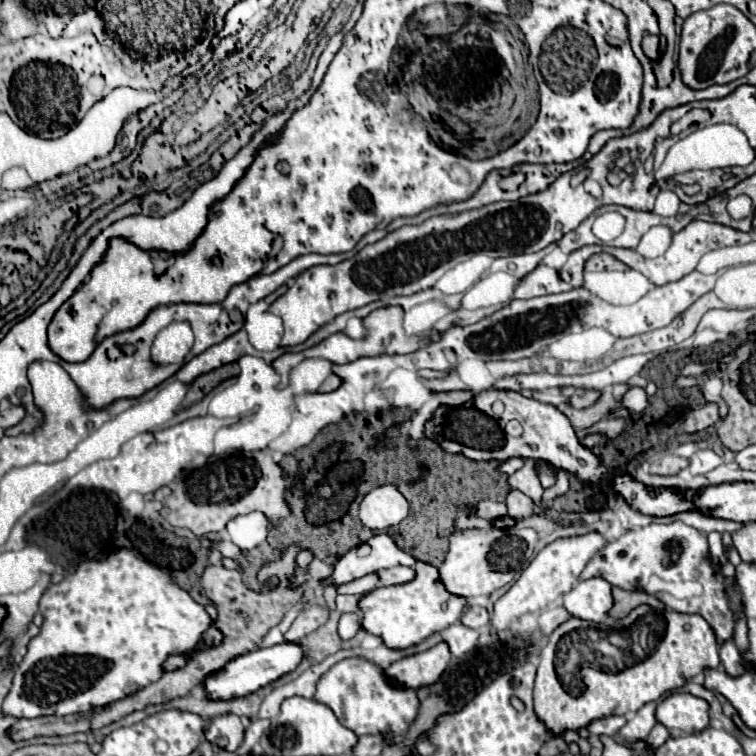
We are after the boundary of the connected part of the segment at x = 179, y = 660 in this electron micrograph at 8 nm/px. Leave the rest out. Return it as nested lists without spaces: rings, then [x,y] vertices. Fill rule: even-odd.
[[[174,654],[174,656],[168,656],[162,664],[162,670],[164,672],[170,672],[170,670],[176,670],[176,668],[182,668],[186,664],[186,656],[182,654]]]

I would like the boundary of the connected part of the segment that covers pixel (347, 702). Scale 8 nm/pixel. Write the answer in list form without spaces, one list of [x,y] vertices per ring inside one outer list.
[[[346,658],[334,664],[320,680],[314,696],[332,708],[336,718],[356,736],[386,732],[386,744],[402,744],[410,724],[418,716],[420,700],[414,688],[394,684],[380,666],[364,658]]]

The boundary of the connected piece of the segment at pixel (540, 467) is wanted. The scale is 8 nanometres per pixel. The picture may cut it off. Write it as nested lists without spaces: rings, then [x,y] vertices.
[[[544,460],[536,462],[536,470],[540,474],[540,482],[544,488],[550,488],[556,482],[556,468],[550,468],[550,464],[546,464]]]

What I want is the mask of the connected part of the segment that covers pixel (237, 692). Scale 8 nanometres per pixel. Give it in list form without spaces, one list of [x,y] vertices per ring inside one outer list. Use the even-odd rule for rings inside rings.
[[[282,642],[282,644],[270,646],[270,648],[252,650],[244,656],[234,658],[232,662],[228,662],[224,666],[224,670],[218,670],[218,672],[214,672],[206,678],[204,686],[208,690],[208,698],[212,698],[212,700],[230,700],[230,698],[236,698],[236,696],[248,696],[248,694],[256,692],[258,688],[278,680],[280,676],[296,670],[300,660],[302,660],[302,646],[298,642]]]

